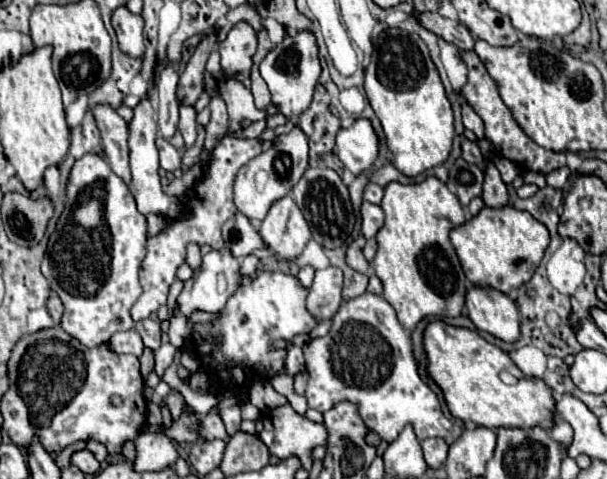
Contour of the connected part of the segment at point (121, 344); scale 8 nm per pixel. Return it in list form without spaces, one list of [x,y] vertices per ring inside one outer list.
[[[135,330],[115,332],[115,334],[111,336],[111,340],[107,342],[107,346],[109,346],[115,354],[133,354],[133,356],[141,356],[141,352],[143,352],[141,336],[139,336]]]

